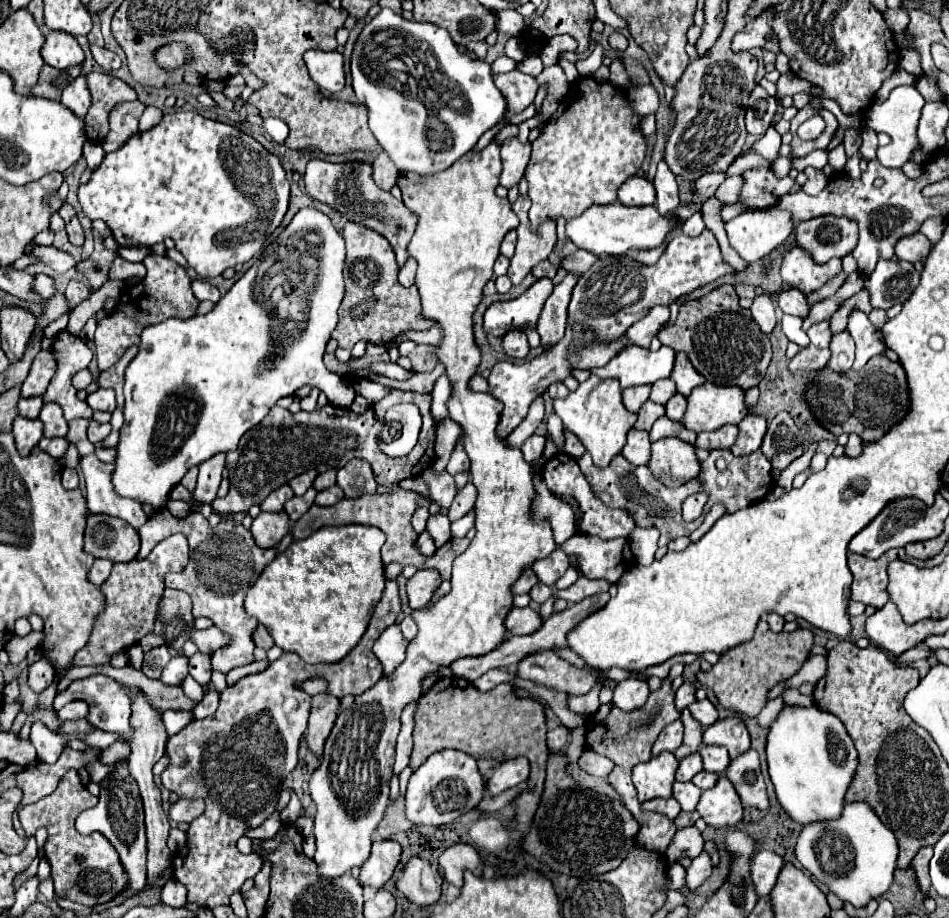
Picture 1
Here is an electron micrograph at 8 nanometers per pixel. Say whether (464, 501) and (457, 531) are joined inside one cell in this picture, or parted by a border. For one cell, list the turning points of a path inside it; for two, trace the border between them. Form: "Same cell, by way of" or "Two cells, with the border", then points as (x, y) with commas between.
Two cells, with the border (452, 522), (461, 519), (462, 517), (464, 517), (464, 515), (467, 515), (471, 510), (473, 510)

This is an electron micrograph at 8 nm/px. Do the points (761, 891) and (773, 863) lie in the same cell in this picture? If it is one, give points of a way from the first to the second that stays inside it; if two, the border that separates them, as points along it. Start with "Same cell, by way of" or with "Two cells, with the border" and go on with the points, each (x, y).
Same cell, by way of (769, 877)

